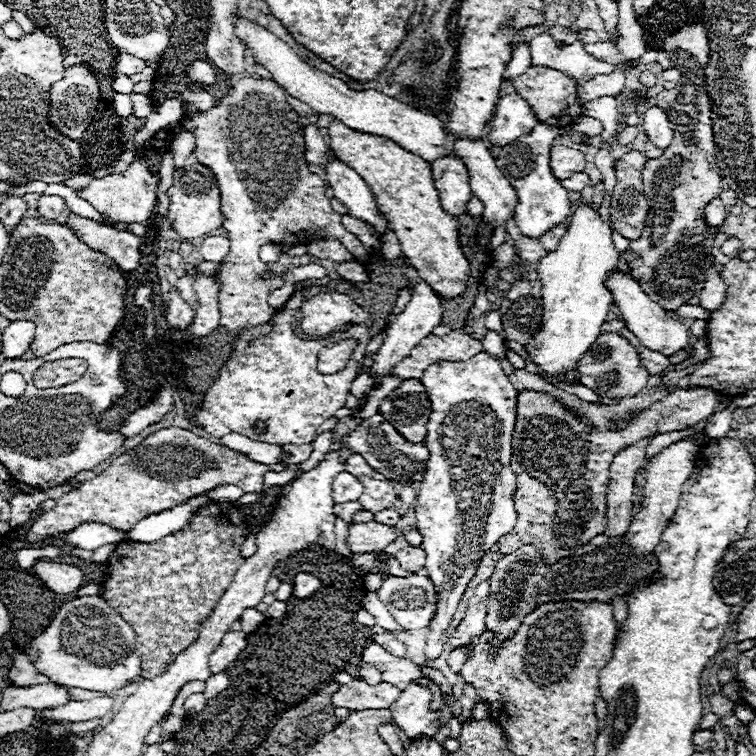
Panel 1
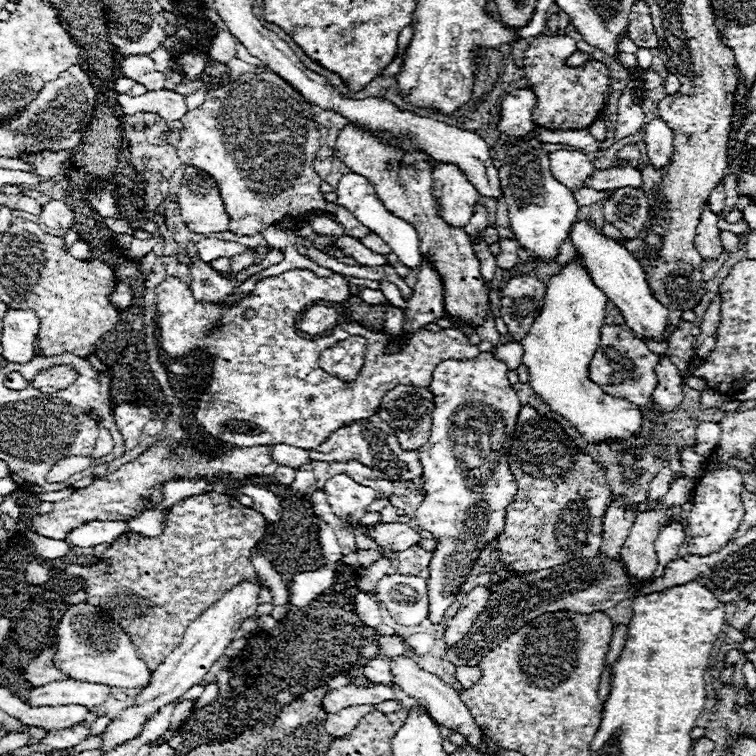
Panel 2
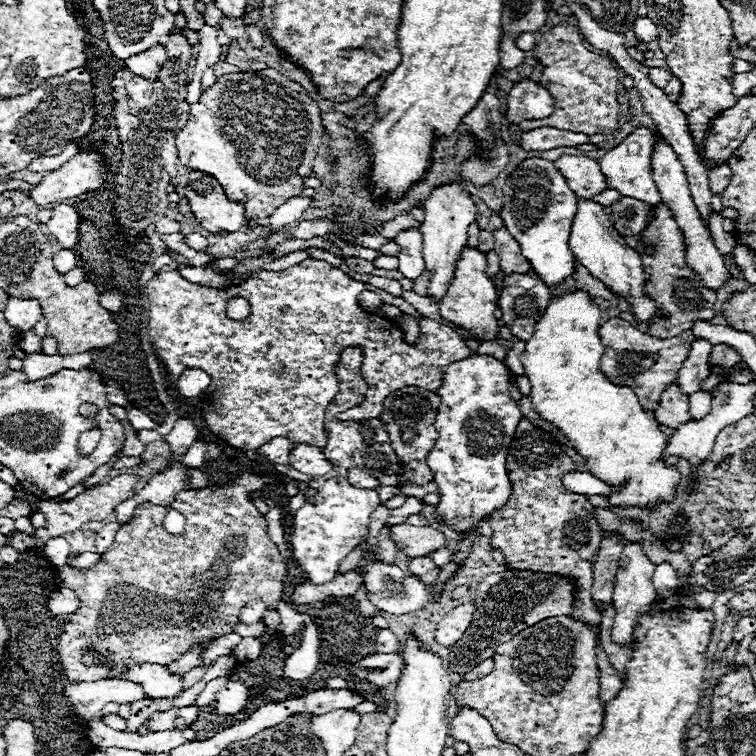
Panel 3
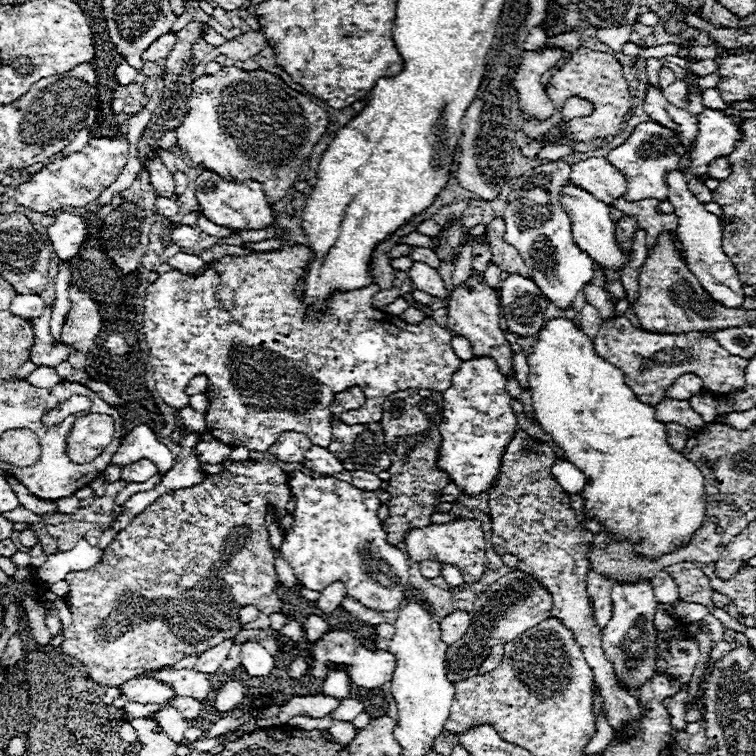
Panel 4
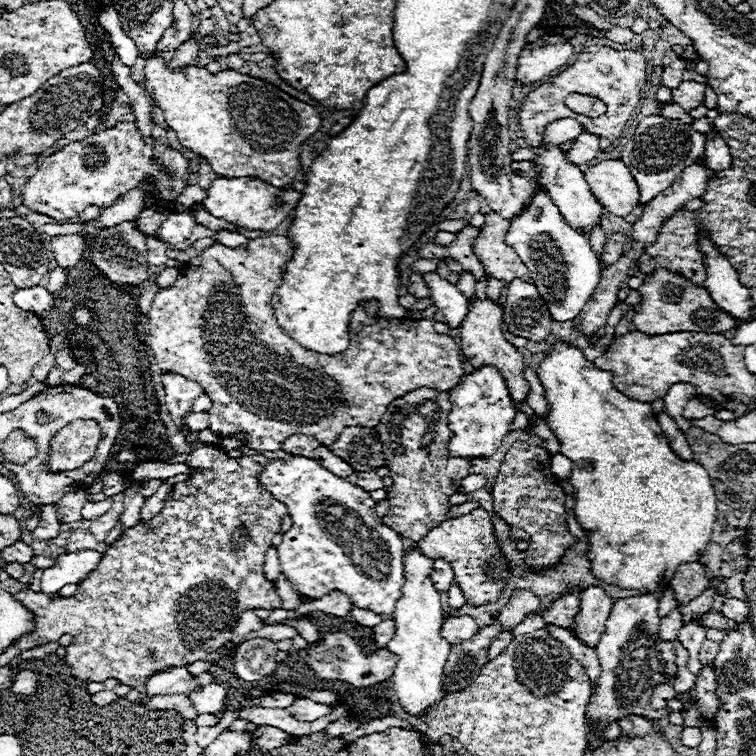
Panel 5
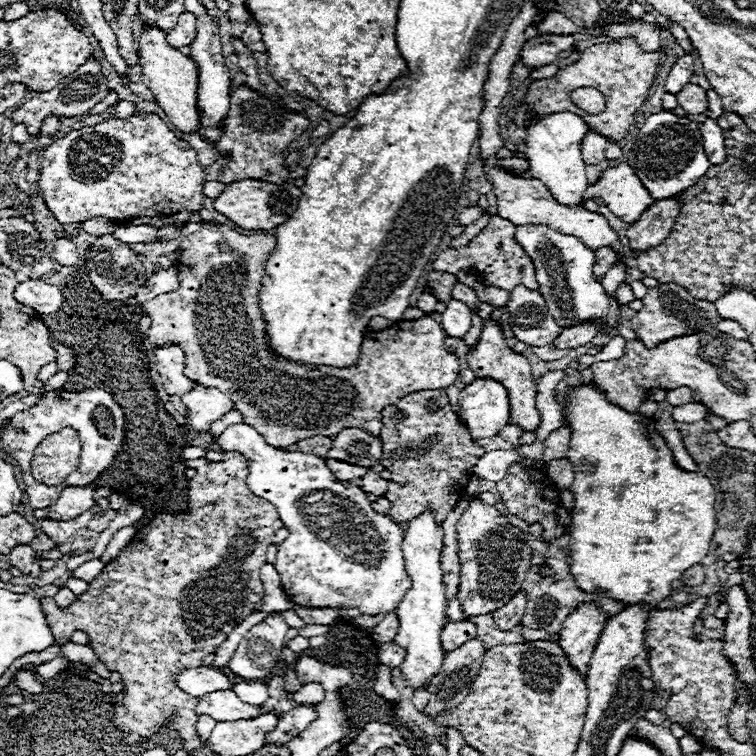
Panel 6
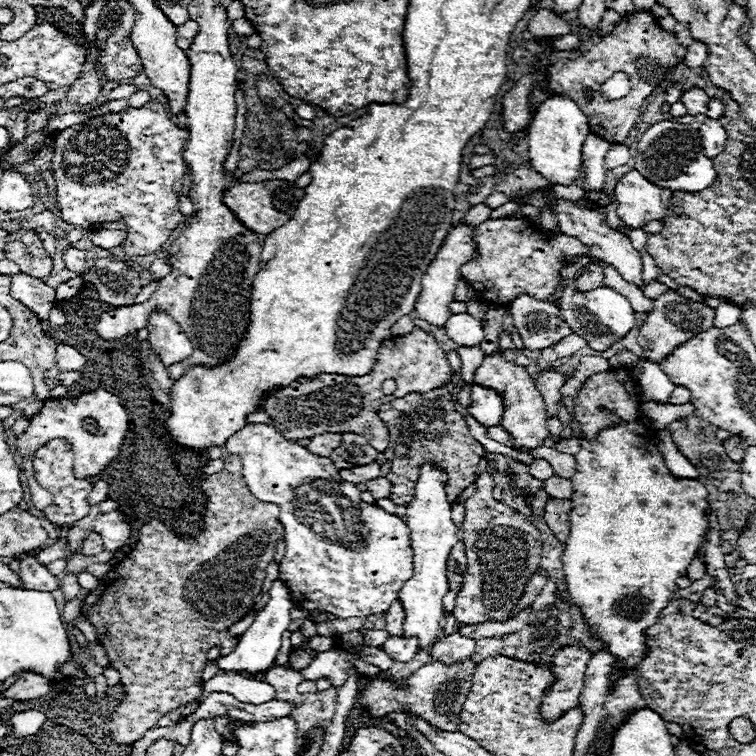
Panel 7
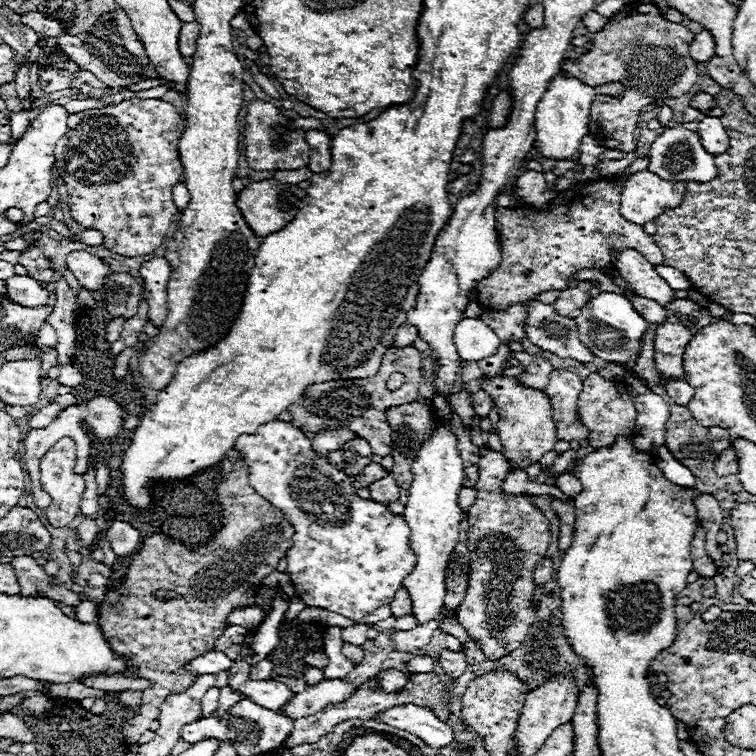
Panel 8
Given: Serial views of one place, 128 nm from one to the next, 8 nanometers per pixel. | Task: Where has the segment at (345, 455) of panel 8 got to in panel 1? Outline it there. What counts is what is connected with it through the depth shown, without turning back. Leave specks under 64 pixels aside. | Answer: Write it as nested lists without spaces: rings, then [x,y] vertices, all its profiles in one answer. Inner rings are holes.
[[[380,414],[362,422],[360,428],[352,430],[348,438],[342,438],[342,448],[360,454],[374,470],[380,470],[388,480],[406,484],[406,482],[420,482],[424,474],[424,462],[428,458],[428,448],[424,444],[410,444],[406,442]],[[286,444],[286,446],[284,446],[284,452],[286,452],[286,458],[284,458],[286,464],[300,464],[300,462],[308,460],[308,456],[310,456],[310,452],[312,452],[312,446],[310,446],[310,444],[304,444],[304,446]]]

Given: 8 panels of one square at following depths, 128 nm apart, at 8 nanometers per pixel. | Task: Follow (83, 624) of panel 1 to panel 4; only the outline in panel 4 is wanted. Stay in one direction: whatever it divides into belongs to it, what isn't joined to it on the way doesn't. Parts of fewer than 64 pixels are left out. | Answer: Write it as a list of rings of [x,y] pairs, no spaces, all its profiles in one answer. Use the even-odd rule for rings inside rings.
[[[164,668],[164,670],[156,672],[152,678],[162,680],[168,686],[172,686],[178,696],[190,696],[190,698],[194,698],[198,702],[206,702],[208,694],[212,692],[210,680],[206,678],[206,674],[196,672],[196,670]]]

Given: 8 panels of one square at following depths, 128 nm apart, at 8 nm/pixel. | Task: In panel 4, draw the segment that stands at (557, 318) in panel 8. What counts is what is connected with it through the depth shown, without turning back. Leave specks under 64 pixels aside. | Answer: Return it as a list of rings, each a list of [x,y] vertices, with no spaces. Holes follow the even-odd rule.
[[[510,274],[504,282],[500,282],[498,292],[508,332],[526,338],[536,336],[544,328],[544,312],[550,302],[534,280]]]

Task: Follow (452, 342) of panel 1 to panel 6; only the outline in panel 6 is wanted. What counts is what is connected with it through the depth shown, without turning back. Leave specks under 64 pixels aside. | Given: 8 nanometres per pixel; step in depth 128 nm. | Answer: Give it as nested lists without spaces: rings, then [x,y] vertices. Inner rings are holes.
[[[200,222],[200,230],[186,236],[180,242],[180,258],[176,262],[180,286],[174,292],[160,294],[142,304],[142,314],[152,318],[148,340],[154,347],[177,343],[186,352],[184,376],[200,382],[204,386],[214,386],[228,394],[234,402],[234,410],[244,414],[244,422],[256,426],[270,446],[286,448],[296,444],[300,438],[310,438],[312,434],[336,436],[348,426],[368,430],[372,436],[380,436],[382,420],[380,412],[388,404],[396,404],[410,392],[418,390],[438,390],[452,386],[460,378],[458,358],[444,348],[442,326],[424,316],[420,320],[402,320],[388,330],[370,332],[362,344],[362,356],[352,368],[332,368],[332,366],[296,366],[274,358],[268,352],[264,330],[266,322],[258,308],[258,290],[264,276],[264,266],[270,252],[276,248],[276,238],[266,234],[240,234],[222,222]]]

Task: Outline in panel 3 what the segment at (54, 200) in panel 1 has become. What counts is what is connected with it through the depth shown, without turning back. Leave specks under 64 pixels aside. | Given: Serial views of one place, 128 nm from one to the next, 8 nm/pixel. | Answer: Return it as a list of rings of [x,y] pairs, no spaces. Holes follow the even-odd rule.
[[[56,204],[52,208],[52,220],[46,224],[50,234],[58,240],[60,248],[74,248],[74,244],[78,242],[78,224],[80,224],[80,216],[74,208],[66,206],[66,204]]]

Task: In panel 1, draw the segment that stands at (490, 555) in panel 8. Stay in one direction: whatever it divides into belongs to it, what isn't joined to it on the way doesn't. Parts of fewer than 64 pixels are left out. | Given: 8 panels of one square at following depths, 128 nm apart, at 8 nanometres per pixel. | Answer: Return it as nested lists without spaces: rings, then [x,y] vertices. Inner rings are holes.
[[[380,522],[352,524],[348,528],[348,546],[352,552],[378,552],[394,542],[400,534],[402,530]]]

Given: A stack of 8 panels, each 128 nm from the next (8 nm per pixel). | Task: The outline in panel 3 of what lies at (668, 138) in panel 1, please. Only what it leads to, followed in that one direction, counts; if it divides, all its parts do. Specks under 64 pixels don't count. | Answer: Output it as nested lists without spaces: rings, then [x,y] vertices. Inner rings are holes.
[[[660,138],[660,142],[656,142],[656,150],[652,154],[652,178],[660,190],[660,196],[664,200],[664,204],[672,210],[672,216],[676,218],[676,224],[680,226],[682,234],[684,234],[684,244],[686,244],[686,262],[688,266],[700,276],[700,280],[704,282],[704,286],[708,286],[710,290],[718,290],[726,284],[726,280],[730,280],[730,272],[722,260],[722,254],[718,252],[712,232],[710,228],[704,224],[704,220],[700,218],[696,204],[692,200],[688,182],[686,182],[686,174],[684,168],[680,166],[680,160],[676,158],[674,150],[666,144],[664,138]]]

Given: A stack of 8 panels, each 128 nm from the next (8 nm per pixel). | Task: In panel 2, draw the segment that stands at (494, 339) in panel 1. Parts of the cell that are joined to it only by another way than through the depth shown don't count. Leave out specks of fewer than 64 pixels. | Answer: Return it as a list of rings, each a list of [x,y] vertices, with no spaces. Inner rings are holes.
[[[508,342],[508,344],[500,344],[496,346],[496,358],[500,358],[510,370],[516,370],[522,362],[522,344],[520,342]]]

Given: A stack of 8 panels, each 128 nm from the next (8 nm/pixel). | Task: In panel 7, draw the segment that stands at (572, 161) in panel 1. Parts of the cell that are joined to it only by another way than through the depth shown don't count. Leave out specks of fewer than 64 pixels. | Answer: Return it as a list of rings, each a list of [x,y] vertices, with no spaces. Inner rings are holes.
[[[636,170],[624,174],[614,188],[618,216],[630,228],[642,228],[650,220],[664,218],[670,198],[672,190],[648,182]],[[551,184],[550,188],[555,192],[558,198],[572,202],[578,202],[585,195],[585,191],[576,185],[563,186]]]

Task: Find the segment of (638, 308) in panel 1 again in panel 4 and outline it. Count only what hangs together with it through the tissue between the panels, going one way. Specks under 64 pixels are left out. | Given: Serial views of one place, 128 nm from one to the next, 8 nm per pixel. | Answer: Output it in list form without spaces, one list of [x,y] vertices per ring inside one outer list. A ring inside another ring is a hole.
[[[568,182],[562,188],[560,204],[564,206],[566,214],[572,220],[572,238],[574,238],[574,242],[580,246],[580,250],[588,252],[596,264],[600,264],[604,268],[616,268],[616,266],[624,266],[630,260],[628,254],[624,254],[620,250],[620,244],[614,238],[614,222],[610,220],[608,206],[604,202],[596,200],[590,192],[582,190],[580,186],[574,186],[572,182]]]

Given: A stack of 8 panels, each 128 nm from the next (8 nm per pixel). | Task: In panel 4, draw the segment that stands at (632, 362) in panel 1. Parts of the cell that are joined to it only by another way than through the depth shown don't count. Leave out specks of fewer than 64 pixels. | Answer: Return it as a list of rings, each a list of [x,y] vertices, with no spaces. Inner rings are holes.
[[[614,316],[604,320],[596,338],[594,338],[596,354],[600,354],[606,362],[620,368],[624,374],[624,382],[632,388],[636,398],[644,404],[656,406],[664,400],[664,394],[680,374],[696,374],[704,382],[704,390],[710,394],[730,394],[732,390],[742,390],[746,380],[748,360],[740,356],[732,356],[726,352],[714,338],[704,336],[702,332],[686,332],[686,334],[654,334],[634,328],[628,318]]]

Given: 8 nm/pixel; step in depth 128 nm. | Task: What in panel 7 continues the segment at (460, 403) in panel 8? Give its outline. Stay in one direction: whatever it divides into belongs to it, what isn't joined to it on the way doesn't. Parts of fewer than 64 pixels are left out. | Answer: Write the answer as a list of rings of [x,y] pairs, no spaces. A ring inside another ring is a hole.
[[[458,348],[458,356],[462,362],[462,380],[466,384],[474,384],[474,372],[484,360],[484,352],[480,348]]]

